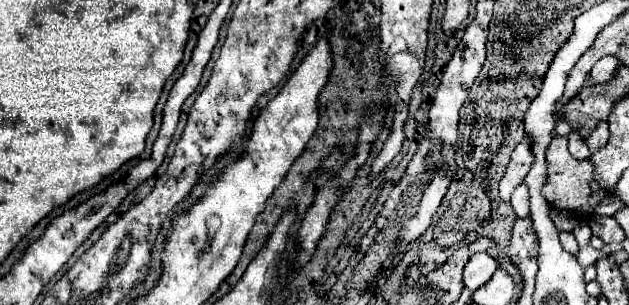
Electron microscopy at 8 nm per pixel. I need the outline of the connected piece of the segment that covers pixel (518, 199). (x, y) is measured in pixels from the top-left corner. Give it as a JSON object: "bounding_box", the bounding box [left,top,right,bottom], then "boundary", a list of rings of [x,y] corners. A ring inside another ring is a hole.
{"bounding_box":[510,183,530,217],"boundary":[[[524,183],[514,189],[510,205],[512,205],[512,209],[514,209],[514,213],[516,213],[518,217],[528,217],[528,215],[530,215],[530,213],[528,213],[528,187],[526,187]]]}

